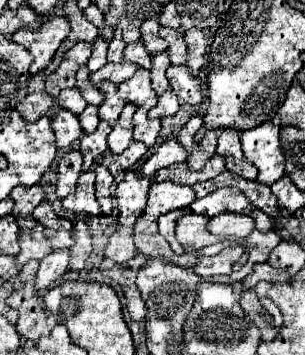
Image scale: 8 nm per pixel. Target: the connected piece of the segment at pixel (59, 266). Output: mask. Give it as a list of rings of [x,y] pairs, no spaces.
[[[53,251],[49,253],[41,263],[39,263],[39,271],[37,271],[37,281],[35,281],[35,289],[51,289],[57,281],[61,281],[61,277],[67,273],[69,269],[69,251]]]

